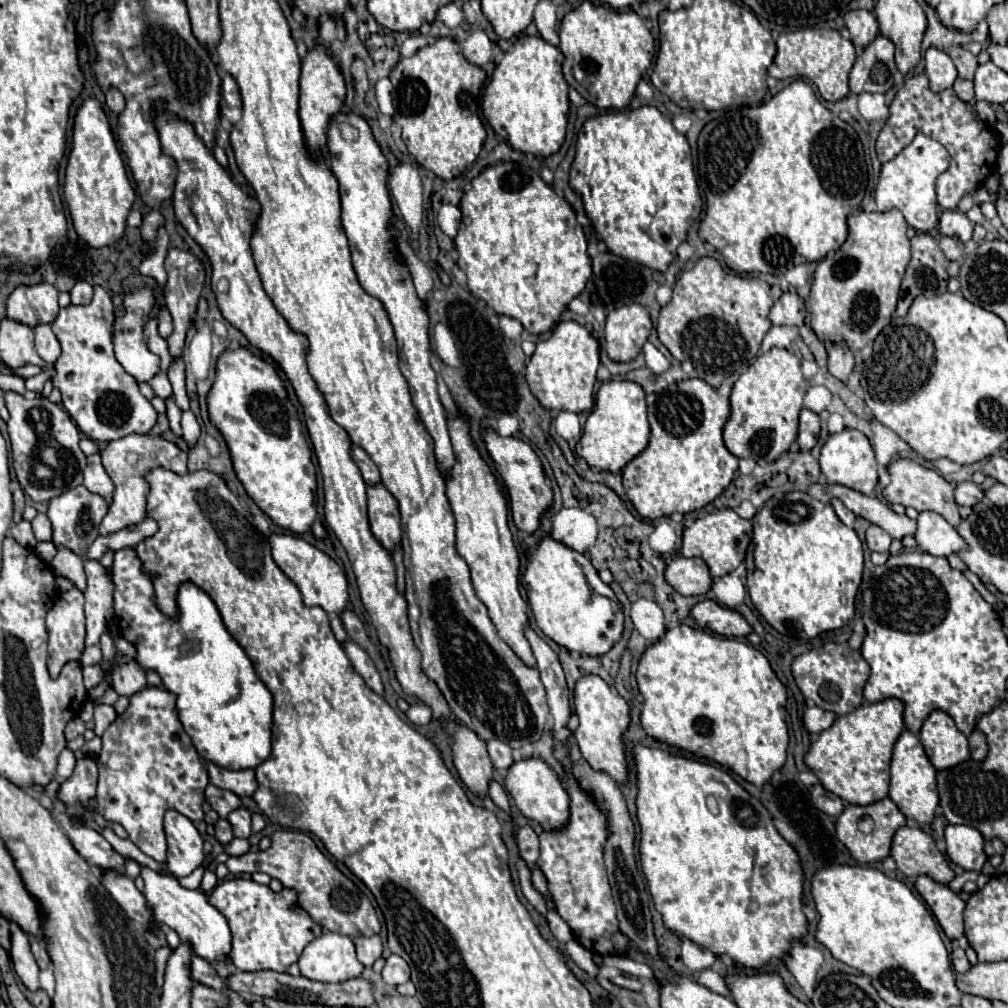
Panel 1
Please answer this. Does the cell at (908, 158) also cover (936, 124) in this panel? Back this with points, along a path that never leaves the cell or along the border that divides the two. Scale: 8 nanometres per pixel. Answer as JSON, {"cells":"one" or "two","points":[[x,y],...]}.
{"cells":"two","points":[[882,164],[895,158],[910,144],[914,136],[919,133],[924,133],[926,136],[936,139],[949,153]]}

